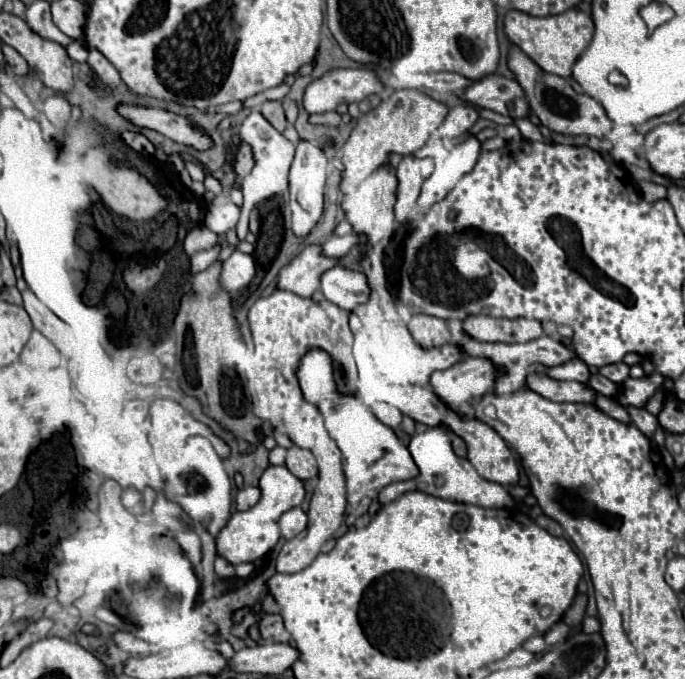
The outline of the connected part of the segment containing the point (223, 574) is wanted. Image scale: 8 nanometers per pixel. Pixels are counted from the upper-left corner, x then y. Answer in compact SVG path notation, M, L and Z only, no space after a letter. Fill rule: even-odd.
M217 557L215 559L215 573L219 579L231 579L231 577L235 577L235 567L229 561L225 561L223 557Z

